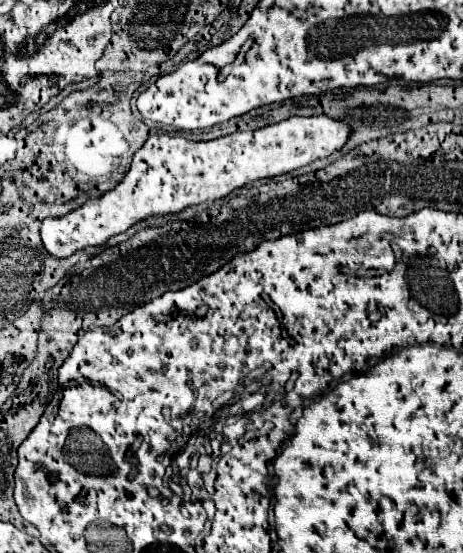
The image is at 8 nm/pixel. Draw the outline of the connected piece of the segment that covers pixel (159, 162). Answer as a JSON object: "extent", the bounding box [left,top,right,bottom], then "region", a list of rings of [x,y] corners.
{"extent":[41,115,351,259],"region":[[[329,115],[289,117],[255,131],[237,131],[213,141],[187,141],[185,137],[155,135],[133,155],[127,175],[97,199],[87,199],[81,207],[63,217],[49,217],[41,223],[43,247],[49,255],[65,259],[89,245],[103,245],[109,237],[125,233],[131,225],[147,217],[181,213],[185,207],[223,199],[231,191],[259,179],[285,175],[339,151],[351,137],[345,121]]]}

